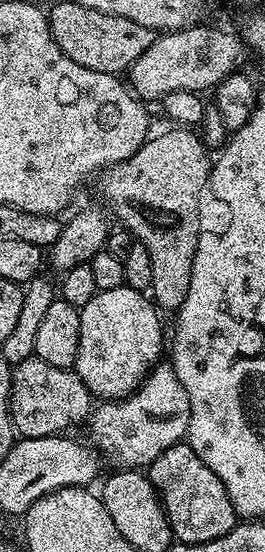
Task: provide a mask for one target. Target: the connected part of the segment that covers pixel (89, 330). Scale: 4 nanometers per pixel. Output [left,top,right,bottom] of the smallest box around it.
[74,284,166,401]

